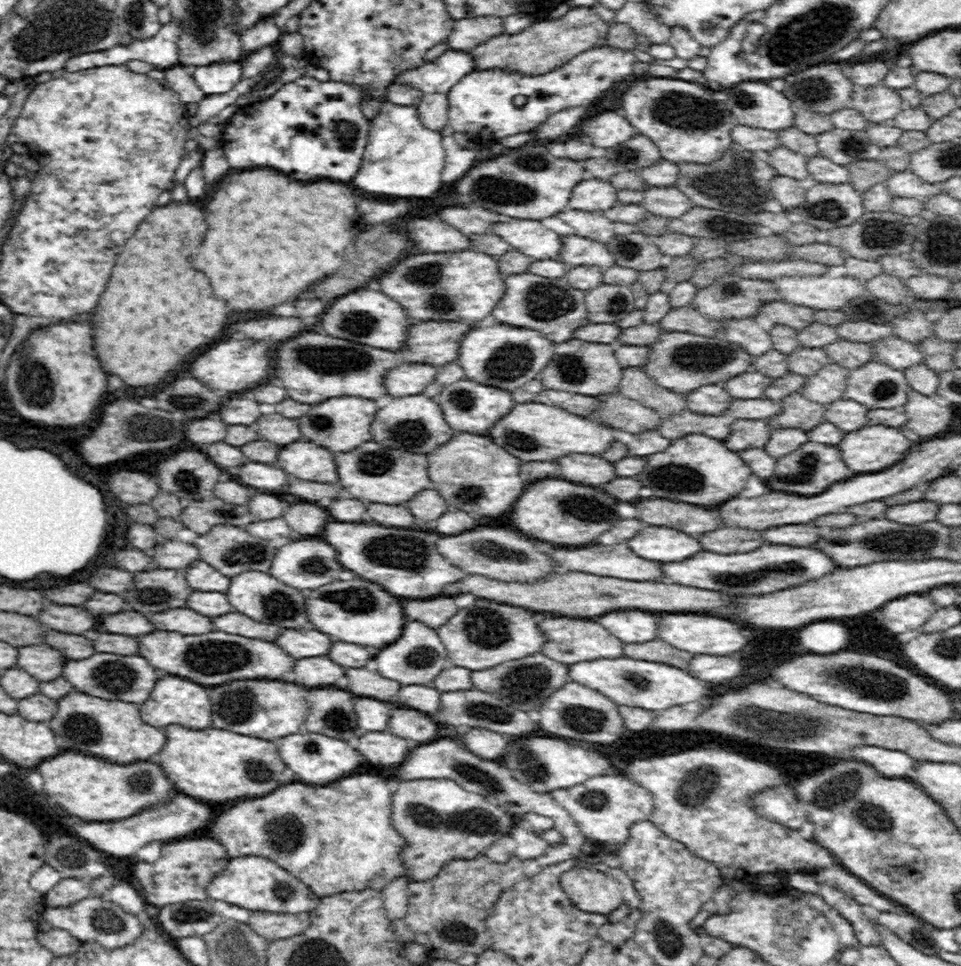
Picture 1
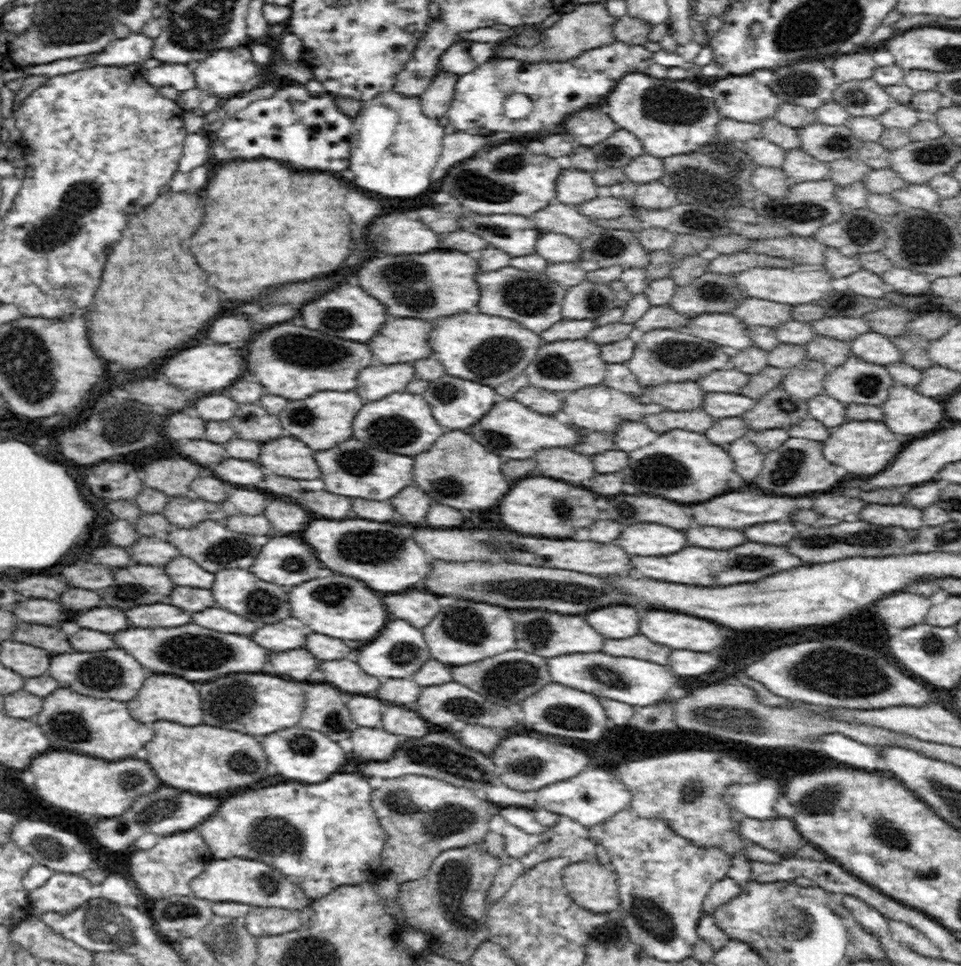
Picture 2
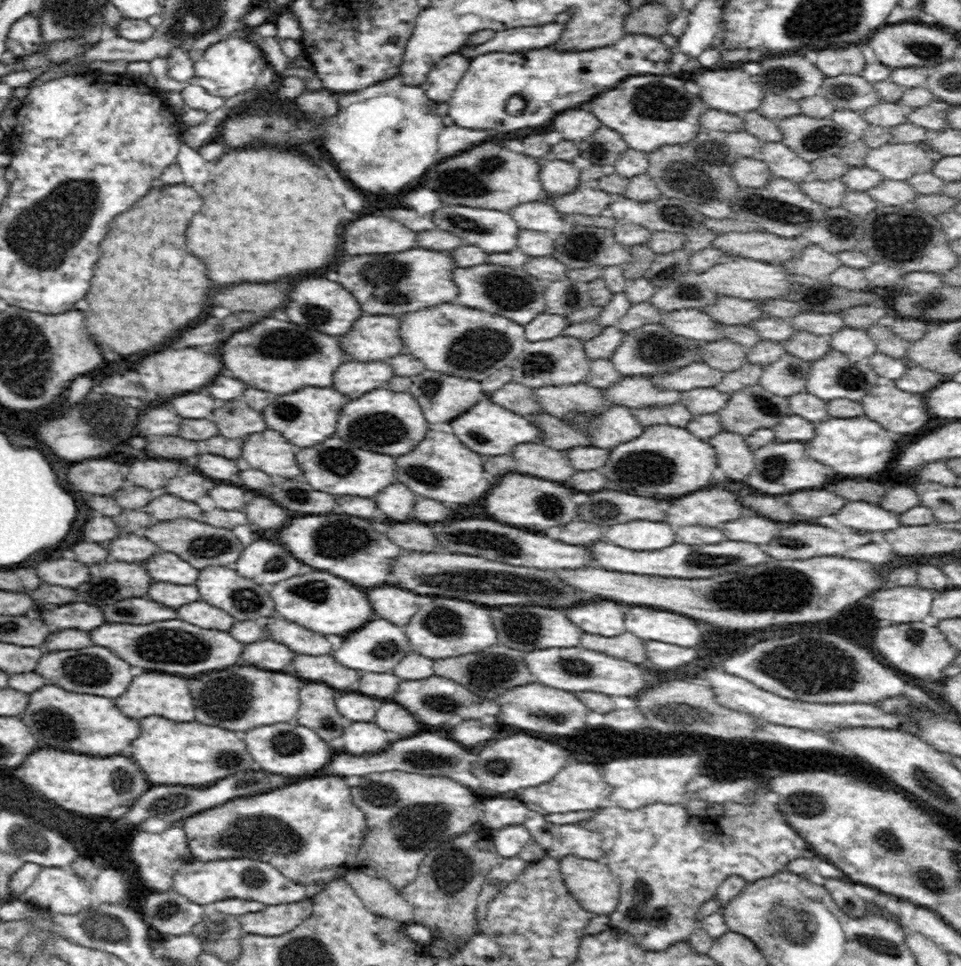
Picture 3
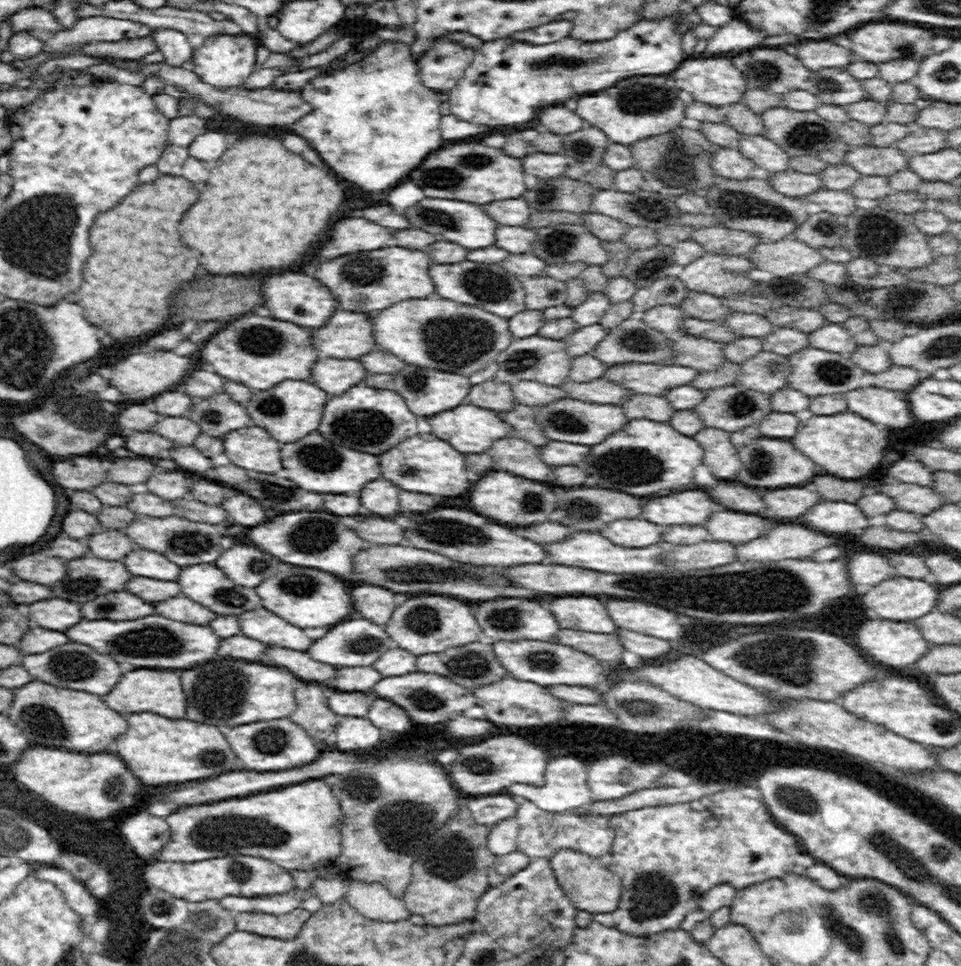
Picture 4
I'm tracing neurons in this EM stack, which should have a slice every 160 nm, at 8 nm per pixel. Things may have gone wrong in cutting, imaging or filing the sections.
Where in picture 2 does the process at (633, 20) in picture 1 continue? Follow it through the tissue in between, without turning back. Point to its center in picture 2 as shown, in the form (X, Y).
(646, 0)

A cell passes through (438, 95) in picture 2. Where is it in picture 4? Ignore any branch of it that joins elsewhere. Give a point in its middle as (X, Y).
(440, 68)

